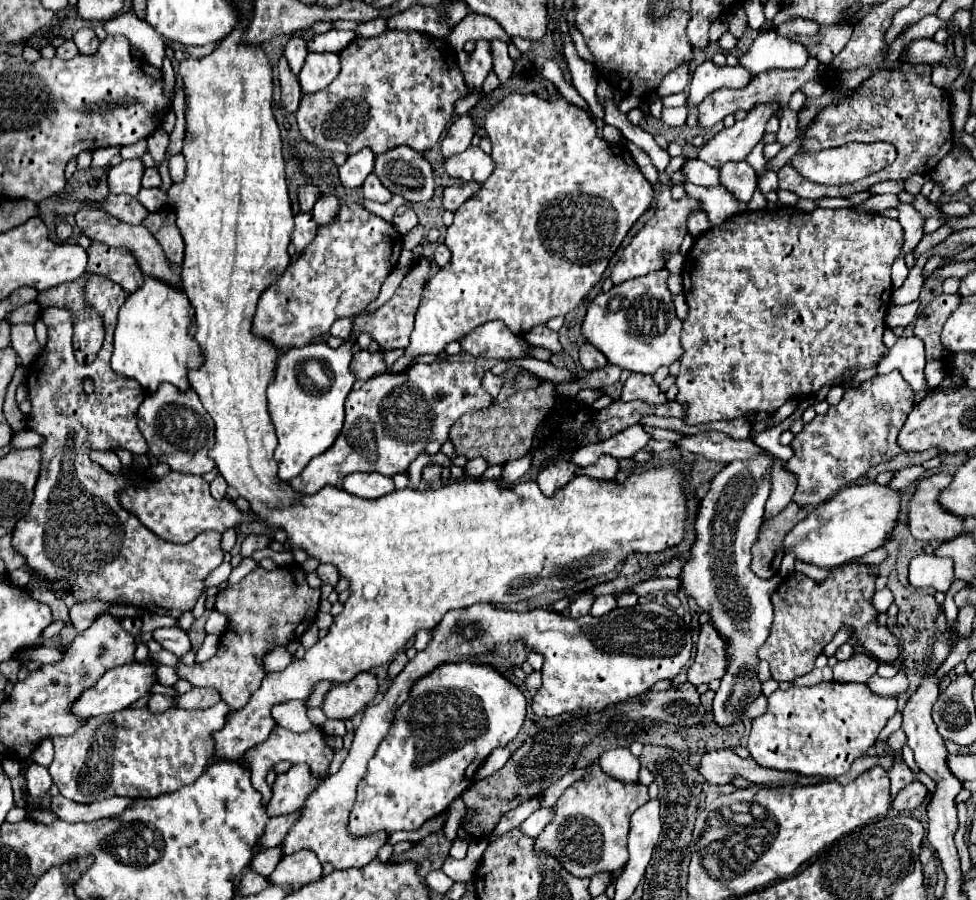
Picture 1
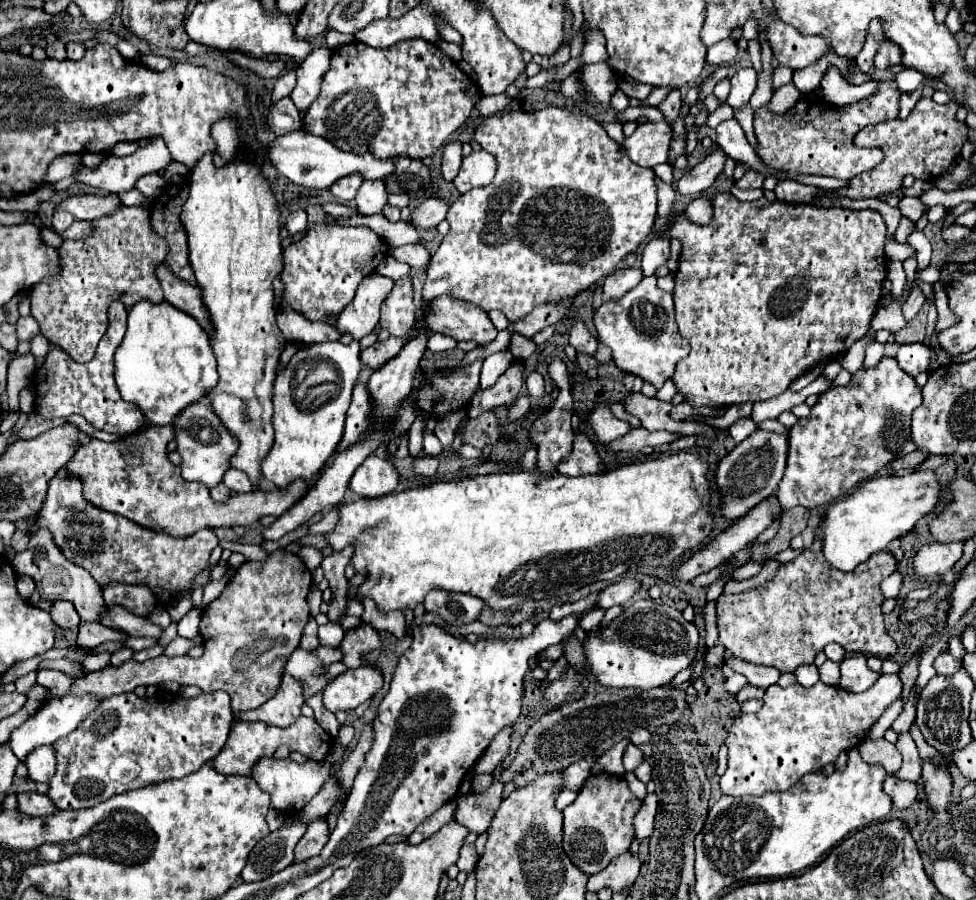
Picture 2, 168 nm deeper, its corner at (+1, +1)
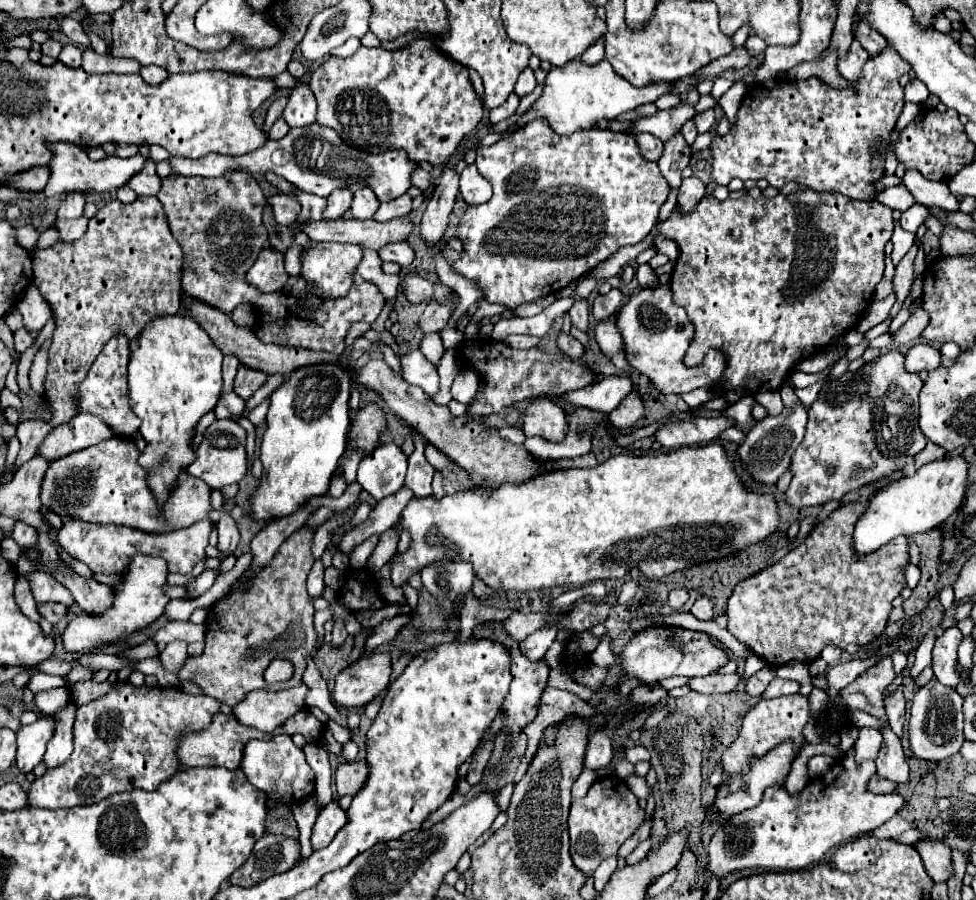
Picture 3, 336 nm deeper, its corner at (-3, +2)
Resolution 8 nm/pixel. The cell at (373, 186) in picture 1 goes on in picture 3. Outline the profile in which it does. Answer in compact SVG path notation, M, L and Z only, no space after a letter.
M364 187L354 193L354 201L352 201L350 211L356 219L372 219L374 213L378 211L378 207L380 207L380 201L378 201L376 193L370 187Z

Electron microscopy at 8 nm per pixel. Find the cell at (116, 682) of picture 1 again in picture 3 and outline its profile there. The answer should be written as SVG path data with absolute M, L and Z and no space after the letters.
M44 715L32 725L22 725L16 731L16 737L18 737L16 765L22 773L30 773L42 761L46 743L52 739L56 725L58 725L56 717Z

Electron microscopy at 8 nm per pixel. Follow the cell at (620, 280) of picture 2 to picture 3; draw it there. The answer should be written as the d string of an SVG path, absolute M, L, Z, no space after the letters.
M612 287L606 295L598 295L594 299L594 307L592 307L592 317L602 321L608 319L610 315L614 315L624 303L624 293L620 287Z

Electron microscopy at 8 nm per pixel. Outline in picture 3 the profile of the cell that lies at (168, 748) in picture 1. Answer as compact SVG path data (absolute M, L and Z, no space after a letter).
M134 687L112 689L104 697L78 707L74 721L74 751L66 763L46 771L28 791L32 807L64 809L94 805L112 793L144 789L152 791L180 771L176 755L186 733L204 731L212 717L222 713L220 699L210 695L188 695L178 687Z

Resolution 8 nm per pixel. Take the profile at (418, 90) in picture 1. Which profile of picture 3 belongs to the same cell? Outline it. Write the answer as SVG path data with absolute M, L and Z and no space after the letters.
M418 39L402 49L394 49L394 51L388 51L388 49L370 49L370 47L360 47L352 57L330 57L328 61L324 61L314 73L312 73L312 79L310 79L310 87L316 95L316 101L318 101L318 115L316 115L316 123L322 125L322 127L330 127L334 131L338 131L338 135L352 147L358 147L362 151L368 151L368 153L382 153L384 149L404 149L408 153L408 159L416 161L416 163L422 163L422 161L428 161L432 165L444 165L450 155L456 151L458 143L462 141L462 137L466 133L470 133L478 121L482 119L482 113L484 113L484 105L476 93L476 89L472 87L470 79L468 79L468 69L456 61L452 61L450 57L446 57L444 53L440 53L440 49L428 41L428 39Z

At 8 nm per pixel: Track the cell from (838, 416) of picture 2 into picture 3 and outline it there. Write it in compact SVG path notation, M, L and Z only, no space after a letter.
M888 351L888 353L882 353L878 359L874 359L872 363L864 363L858 371L854 373L844 373L840 379L832 381L828 385L828 389L824 389L818 397L818 401L814 401L808 409L808 425L806 425L806 437L804 441L800 443L800 447L796 449L794 457L792 457L792 465L790 465L790 471L792 471L792 481L790 481L790 487L786 491L786 501L788 505L796 507L796 509L806 509L806 507L820 507L828 501L842 501L842 497L850 491L856 491L864 485L872 485L876 483L878 479L882 477L890 477L894 471L900 471L906 461L914 455L918 455L924 447L926 447L926 437L922 435L920 427L918 427L918 397L920 397L920 391L922 391L922 379L916 375L916 373L908 373L904 369L904 355L900 351Z

